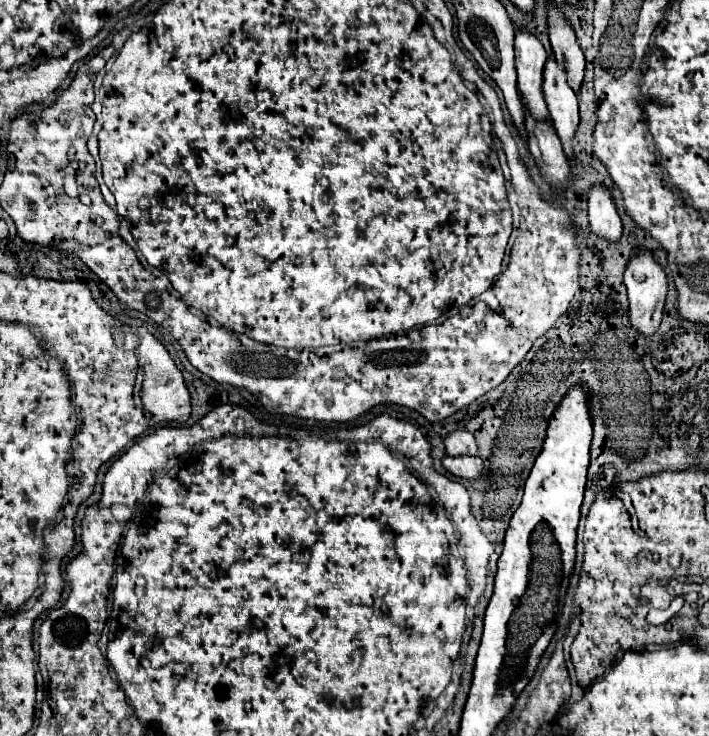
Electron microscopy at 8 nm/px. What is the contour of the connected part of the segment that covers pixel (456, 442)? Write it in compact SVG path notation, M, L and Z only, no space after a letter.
M456 430L444 438L444 444L448 456L478 456L478 446L470 432Z

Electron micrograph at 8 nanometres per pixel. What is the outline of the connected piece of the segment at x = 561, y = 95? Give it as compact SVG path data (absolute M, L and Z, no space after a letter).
M548 58L548 62L546 62L542 90L546 96L546 104L550 108L550 116L552 116L556 134L564 146L564 152L568 158L574 158L572 140L574 140L578 124L580 124L578 98L566 82L564 68L560 64L556 64L554 58Z

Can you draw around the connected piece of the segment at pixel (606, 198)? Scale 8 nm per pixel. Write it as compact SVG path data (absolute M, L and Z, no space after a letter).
M600 184L592 186L588 198L588 220L590 232L608 244L616 244L622 238L622 222L614 208L614 202L608 190Z

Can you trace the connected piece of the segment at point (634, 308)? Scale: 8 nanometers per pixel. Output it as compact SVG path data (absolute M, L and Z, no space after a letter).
M640 252L634 256L624 272L624 284L628 288L628 300L630 300L630 326L640 334L640 336L654 336L658 332L660 320L662 320L662 310L666 302L666 292L668 292L668 280L666 272L654 262L650 252Z

